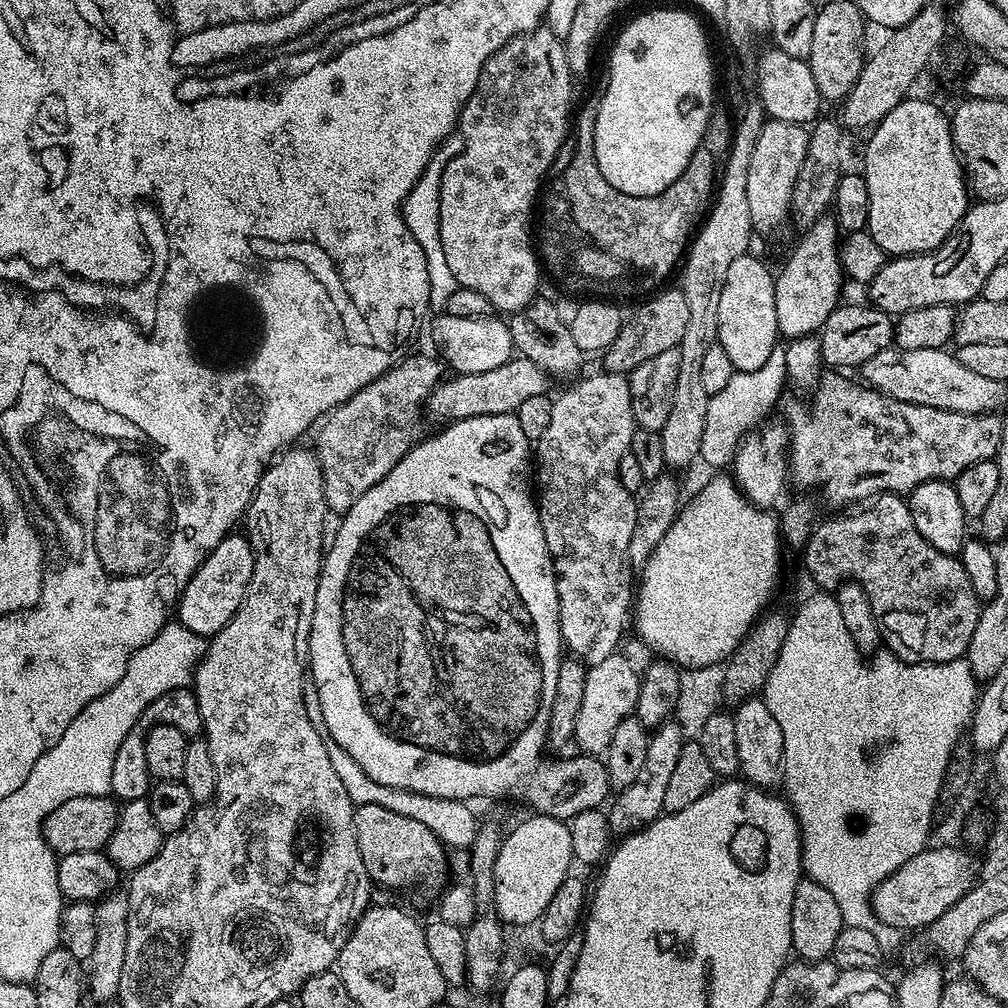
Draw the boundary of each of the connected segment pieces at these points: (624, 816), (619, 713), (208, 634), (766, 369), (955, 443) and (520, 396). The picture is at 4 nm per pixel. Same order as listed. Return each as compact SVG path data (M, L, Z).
M676 722L664 724L655 729L648 737L646 746L646 762L642 766L638 778L630 782L630 786L619 789L611 797L612 809L607 809L607 831L617 832L617 837L631 836L633 832L641 832L646 826L650 826L655 820L659 820L664 812L666 802L666 789L670 783L670 777L674 766L678 762L678 754L682 754L682 746L686 742L686 736Z
M613 654L606 658L606 662L598 662L588 668L586 678L586 691L582 694L582 710L578 710L578 722L576 723L575 742L581 753L593 758L603 757L604 752L610 746L610 738L614 738L614 730L618 730L618 722L633 715L638 702L638 690L640 689L641 673L621 654Z
M229 534L196 568L186 590L180 594L178 620L190 630L205 638L211 638L220 632L238 610L250 578L254 574L254 554L247 535Z
M780 346L772 351L770 358L766 358L763 366L758 366L758 370L733 371L730 382L726 382L726 387L718 390L718 394L708 397L706 430L702 430L699 459L716 468L712 470L727 469L736 458L741 440L765 419L763 416L776 402L778 404L781 401L780 391L783 390L787 380L784 348Z
M832 370L827 374L821 375L819 384L816 385L811 393L812 405L803 404L800 400L783 401L784 417L783 423L788 429L788 471L790 480L793 485L796 484L800 488L820 488L820 492L824 495L824 500L828 504L833 504L836 510L840 510L843 504L852 504L855 500L867 501L869 498L875 498L881 494L910 494L920 484L925 484L931 480L955 481L958 474L962 474L962 470L966 470L966 466L974 466L974 462L982 462L983 460L993 459L998 450L998 442L1002 442L1002 419L996 414L962 414L961 412L951 412L950 410L938 410L930 406L918 406L910 402L902 402L890 398L886 394L869 388L867 384L859 379L847 380L847 375L841 374L839 371Z
M521 355L511 358L497 369L486 370L485 373L456 374L452 378L453 380L441 379L428 395L426 416L428 412L430 419L455 422L475 416L512 414L522 406L522 402L526 402L526 398L545 395L550 383L547 372Z

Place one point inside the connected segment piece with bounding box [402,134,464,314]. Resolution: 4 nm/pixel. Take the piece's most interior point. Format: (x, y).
(422, 210)

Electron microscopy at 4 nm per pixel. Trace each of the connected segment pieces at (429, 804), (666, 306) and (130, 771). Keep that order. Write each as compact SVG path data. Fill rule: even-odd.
M328 738L325 739L324 745L326 754L330 754L330 763L334 765L334 774L338 774L338 779L342 782L346 794L350 794L353 805L383 806L385 810L394 810L394 814L402 814L406 818L414 818L414 822L422 822L422 826L426 826L426 830L433 832L449 849L471 849L478 835L476 812L472 809L471 803L450 798L434 798L410 790L382 786L374 782L374 778L370 778L370 774L366 774L366 770L362 770L362 766L358 766L358 762L354 762L354 758L350 758L350 754L346 754L342 746L338 746L338 742Z
M679 287L667 288L637 303L640 305L633 310L632 316L630 312L622 330L618 330L618 338L614 338L614 342L610 342L608 349L602 353L603 367L607 371L631 374L635 368L642 366L642 362L650 362L654 354L662 354L662 350L680 347L682 334L686 334L686 322L690 318L690 309L686 306L686 298Z
M176 688L172 692L162 694L162 698L154 698L146 706L146 710L140 716L139 726L132 728L130 734L118 746L118 754L114 754L114 770L110 770L111 795L117 801L127 802L130 800L142 800L150 791L150 777L146 766L146 750L144 749L145 730L153 728L156 724L169 724L189 738L201 735L202 725L200 722L200 711L196 705L196 693L188 688Z

